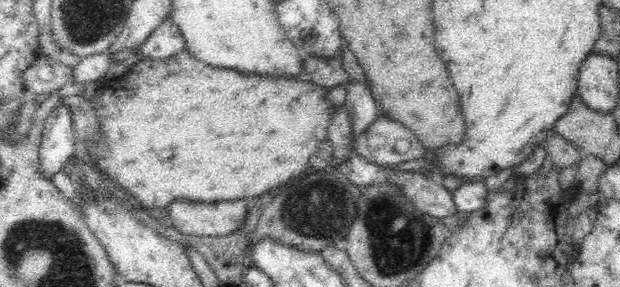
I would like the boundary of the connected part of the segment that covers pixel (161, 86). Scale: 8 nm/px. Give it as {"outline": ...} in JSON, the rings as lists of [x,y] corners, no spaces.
{"outline":[[[186,50],[178,52],[163,61],[153,61],[152,59],[139,59],[132,68],[115,79],[106,80],[101,88],[101,93],[88,104],[89,110],[97,112],[99,123],[102,124],[101,143],[92,145],[89,148],[90,154],[96,164],[107,172],[123,190],[132,194],[140,204],[148,208],[165,208],[172,200],[191,200],[192,202],[218,202],[222,200],[236,200],[236,198],[254,198],[280,186],[282,182],[290,180],[292,176],[298,176],[308,171],[308,158],[316,152],[318,144],[326,138],[326,128],[330,126],[335,105],[327,98],[325,87],[318,86],[304,77],[296,76],[260,76],[259,74],[246,74],[246,72],[234,72],[226,68],[216,68],[194,58]]]}

